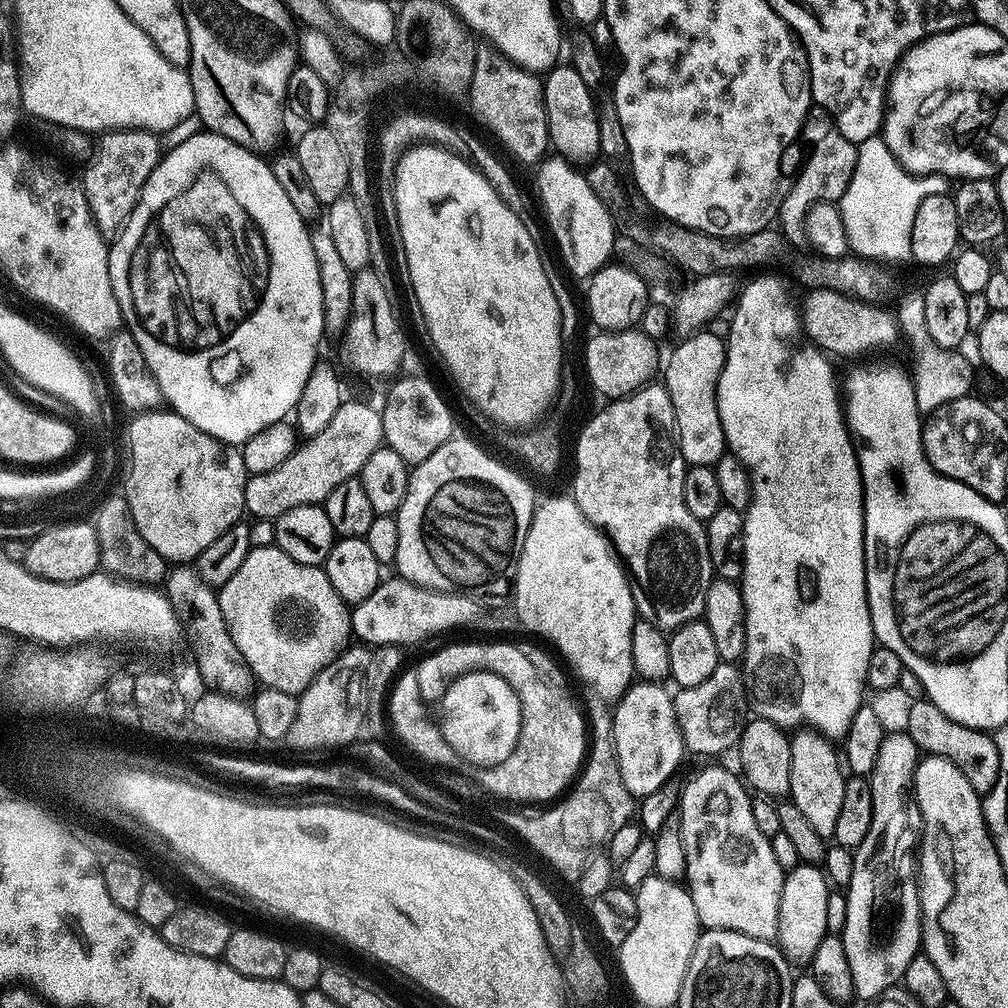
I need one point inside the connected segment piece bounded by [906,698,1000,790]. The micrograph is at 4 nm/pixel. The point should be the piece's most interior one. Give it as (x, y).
(975, 752)

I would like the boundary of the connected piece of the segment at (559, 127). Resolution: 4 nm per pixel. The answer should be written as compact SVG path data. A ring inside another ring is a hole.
M556 66L543 77L544 105L551 147L569 162L592 162L602 151L600 142L600 115L592 102L593 89L582 82L582 74L571 66Z

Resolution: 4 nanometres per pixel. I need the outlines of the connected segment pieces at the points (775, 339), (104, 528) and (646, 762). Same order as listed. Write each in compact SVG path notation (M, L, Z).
M764 274L753 275L756 277L745 288L743 285L735 297L734 307L731 309L732 325L729 326L728 332L726 331L724 365L716 391L718 418L722 422L727 451L737 456L750 477L750 503L744 516L742 591L746 618L746 646L742 664L750 677L750 696L754 701L754 708L760 711L757 713L763 719L774 722L785 730L796 730L801 726L807 726L829 738L843 738L848 735L850 722L854 722L854 714L858 714L858 710L865 703L868 667L873 647L877 643L870 618L864 569L864 487L860 477L860 457L854 437L848 431L846 408L842 403L842 388L841 385L840 388L836 385L836 372L831 364L833 361L808 339L801 309L800 312L796 309L783 278L760 275Z
M116 494L109 500L102 501L100 509L95 509L95 516L94 527L100 547L100 568L109 576L115 576L137 586L163 585L166 579L166 562L158 554L158 550L151 548L146 538L138 534L134 518L130 514L130 506L123 495Z
M640 680L625 690L623 696L615 701L613 720L613 740L617 752L618 770L626 790L635 798L643 798L665 787L664 784L680 768L686 757L684 735L680 732L680 723L676 717L676 701L673 693L664 689L665 685L650 680Z

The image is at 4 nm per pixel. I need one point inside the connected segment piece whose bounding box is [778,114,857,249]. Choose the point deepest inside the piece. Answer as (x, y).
(829, 166)

